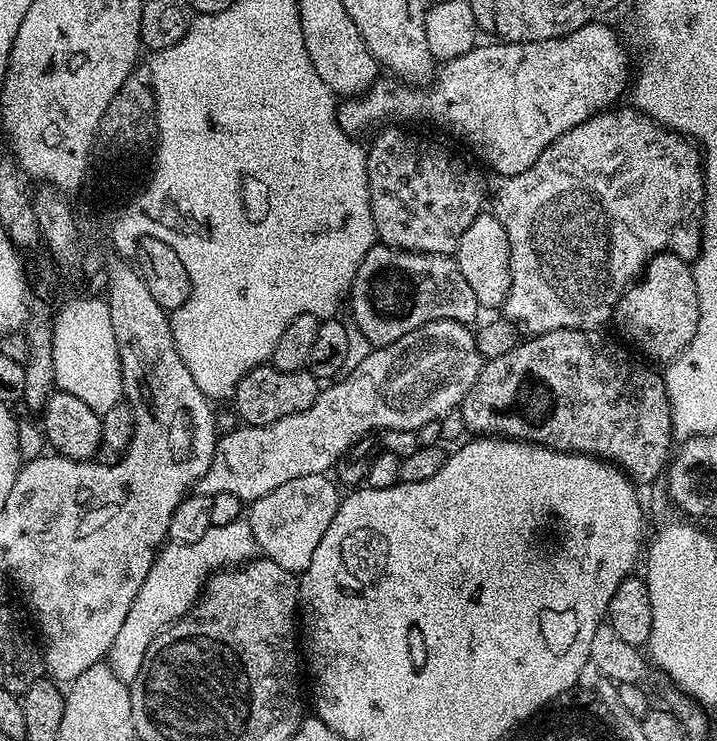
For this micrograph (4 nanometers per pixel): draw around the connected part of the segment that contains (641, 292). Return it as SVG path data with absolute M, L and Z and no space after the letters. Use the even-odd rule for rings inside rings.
M672 252L653 256L639 279L617 302L614 324L646 355L657 356L663 362L675 360L681 350L690 346L690 338L694 338L694 330L698 330L698 290L692 264Z

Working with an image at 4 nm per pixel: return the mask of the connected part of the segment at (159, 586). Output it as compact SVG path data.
M244 518L230 522L230 526L212 526L206 534L202 534L202 538L198 538L198 542L165 543L150 566L150 574L146 574L146 582L142 582L142 590L138 590L138 598L134 598L134 606L130 606L124 632L163 632L196 605L213 572L246 564L257 552L256 539Z

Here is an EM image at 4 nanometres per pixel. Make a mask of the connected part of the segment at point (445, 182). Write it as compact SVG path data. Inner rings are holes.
M385 127L366 152L377 239L391 248L408 252L453 255L462 234L484 208L481 169L475 163L467 164L458 153L419 140L400 128L403 127Z

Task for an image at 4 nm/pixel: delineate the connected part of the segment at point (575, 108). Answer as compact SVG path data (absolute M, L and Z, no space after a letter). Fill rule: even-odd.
M593 22L582 26L578 30L574 30L569 36L559 36L553 40L543 40L542 42L522 42L521 44L509 44L507 42L495 42L496 44L481 43L479 46L467 52L465 56L459 56L453 60L441 63L438 71L433 75L427 86L413 86L411 83L401 82L396 78L387 78L388 80L378 78L369 86L367 92L364 92L360 96L354 96L344 100L343 103L341 103L344 105L342 105L341 108L339 105L339 107L335 109L336 120L340 124L340 129L342 129L347 136L353 138L364 138L364 135L366 135L371 128L377 127L376 129L379 129L381 126L388 126L393 122L404 122L400 120L433 120L438 127L445 128L448 132L453 132L453 134L477 156L475 159L479 161L481 165L489 164L489 166L500 175L500 178L507 178L514 174L522 174L522 170L534 166L534 162L542 154L542 150L550 147L559 136L566 134L570 130L574 130L574 126L586 122L591 116L598 116L601 112L611 109L613 105L619 101L616 99L618 99L623 92L625 95L625 93L629 91L630 64L628 68L628 52L620 45L620 40L616 37L615 30L607 28L606 25L600 23L604 22Z

